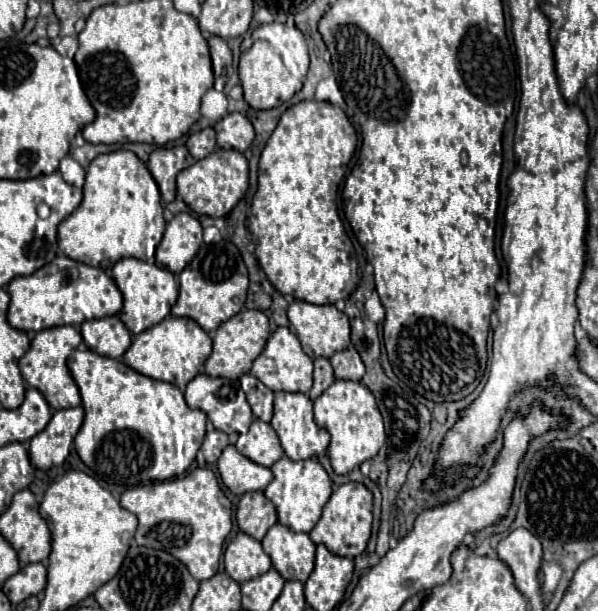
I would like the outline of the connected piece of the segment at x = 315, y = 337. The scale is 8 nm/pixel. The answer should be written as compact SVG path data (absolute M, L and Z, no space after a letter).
M294 300L288 307L288 320L290 330L298 336L302 350L310 356L310 358L330 358L334 352L346 350L350 344L350 322L348 316L340 310L336 310L336 306L316 306L316 304L308 304L302 300Z

